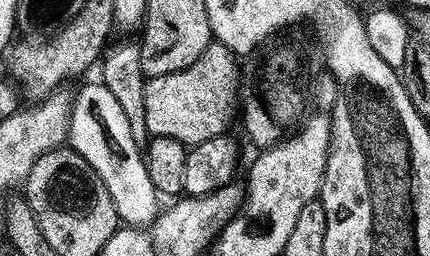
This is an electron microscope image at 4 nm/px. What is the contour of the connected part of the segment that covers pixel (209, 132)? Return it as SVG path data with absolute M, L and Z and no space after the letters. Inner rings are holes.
M216 41L210 42L195 65L175 73L152 76L146 82L143 93L148 134L171 137L186 145L202 143L217 135L226 134L238 107L239 59Z

